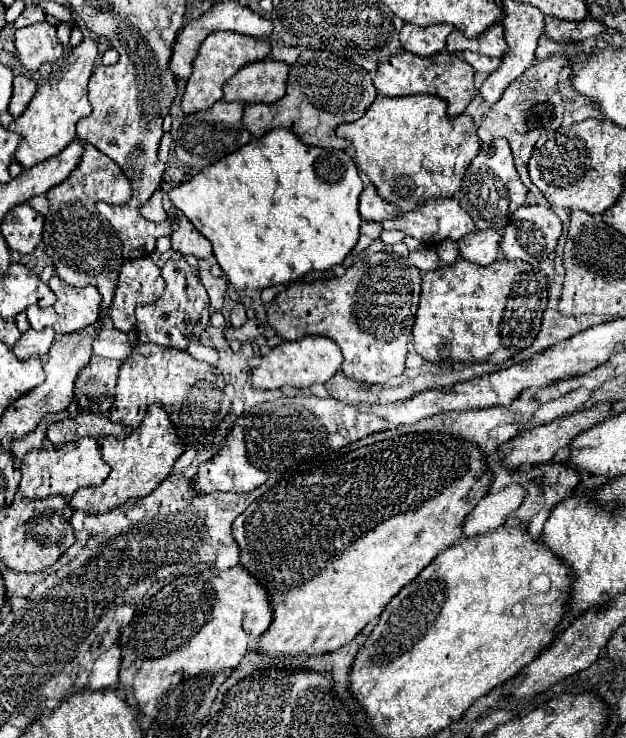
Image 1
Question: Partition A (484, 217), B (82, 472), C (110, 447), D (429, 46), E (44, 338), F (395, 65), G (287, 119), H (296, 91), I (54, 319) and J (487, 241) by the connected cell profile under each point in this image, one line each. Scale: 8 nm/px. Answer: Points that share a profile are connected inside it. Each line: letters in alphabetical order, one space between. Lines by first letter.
A
B
C
D
E
F
G H
I
J

